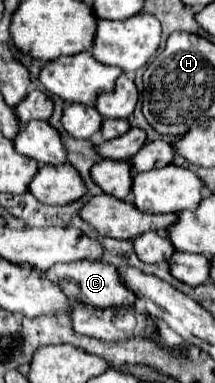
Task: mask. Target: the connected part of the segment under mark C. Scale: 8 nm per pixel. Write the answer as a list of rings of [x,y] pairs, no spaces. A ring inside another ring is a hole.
[[[81,260],[81,262],[71,262],[71,264],[57,264],[57,266],[51,266],[49,270],[45,270],[43,274],[49,282],[59,286],[67,298],[73,298],[73,302],[93,304],[99,308],[131,306],[135,302],[135,296],[129,294],[129,290],[125,290],[123,282],[119,282],[117,268],[113,264],[107,264],[107,262]]]

